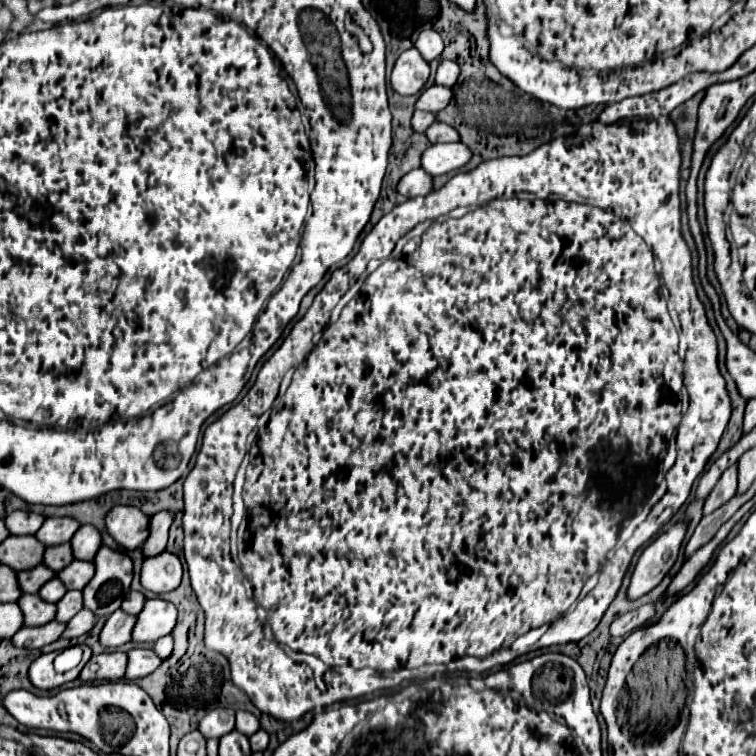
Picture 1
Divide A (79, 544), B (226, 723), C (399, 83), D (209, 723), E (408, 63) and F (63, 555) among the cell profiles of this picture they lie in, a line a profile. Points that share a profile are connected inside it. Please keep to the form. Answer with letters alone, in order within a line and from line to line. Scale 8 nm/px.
A
B D
C E
F

